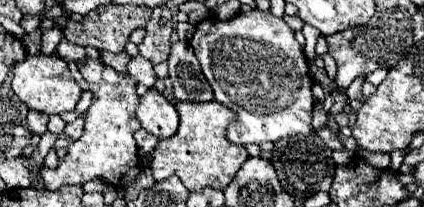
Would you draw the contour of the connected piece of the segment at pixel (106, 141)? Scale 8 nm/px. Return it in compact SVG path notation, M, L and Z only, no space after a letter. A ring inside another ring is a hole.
M87 57L85 61L77 61L77 67L93 93L93 103L85 113L85 131L77 141L69 145L67 155L59 159L59 165L55 169L41 167L41 183L45 189L57 191L63 185L83 185L91 179L103 179L113 187L125 189L127 185L135 183L139 175L137 143L133 139L133 133L141 127L135 115L135 107L139 103L139 95L135 93L137 83L129 75L117 73L101 59Z

